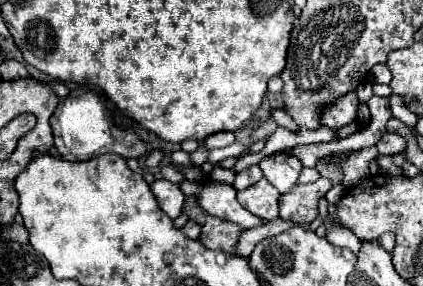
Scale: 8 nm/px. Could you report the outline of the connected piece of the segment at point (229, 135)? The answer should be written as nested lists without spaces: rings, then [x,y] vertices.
[[[216,132],[212,136],[208,136],[204,140],[204,146],[208,146],[208,150],[214,150],[214,148],[224,148],[228,144],[232,144],[236,138],[234,138],[234,132]]]

